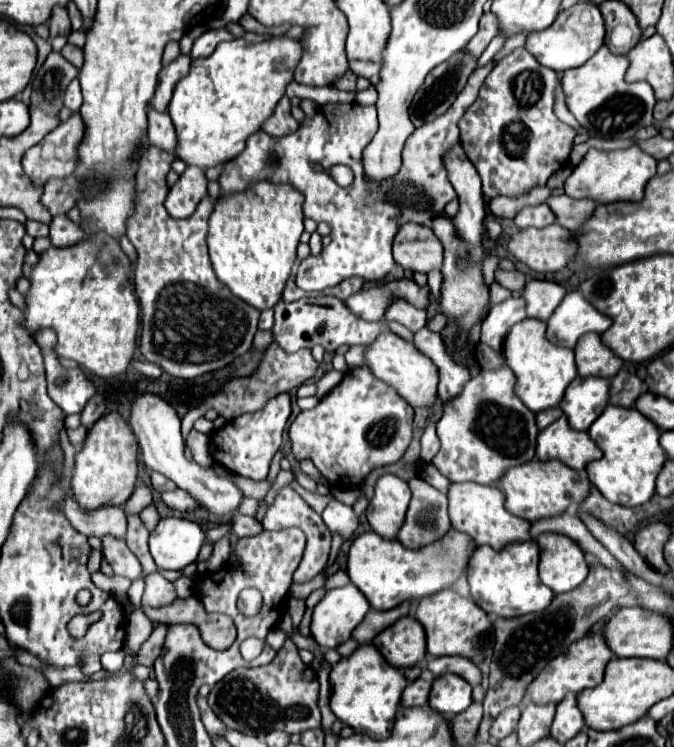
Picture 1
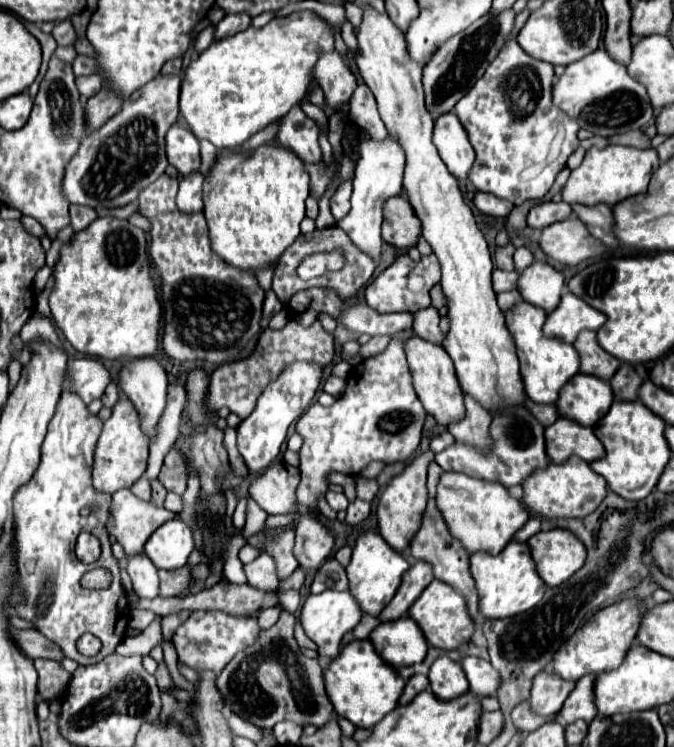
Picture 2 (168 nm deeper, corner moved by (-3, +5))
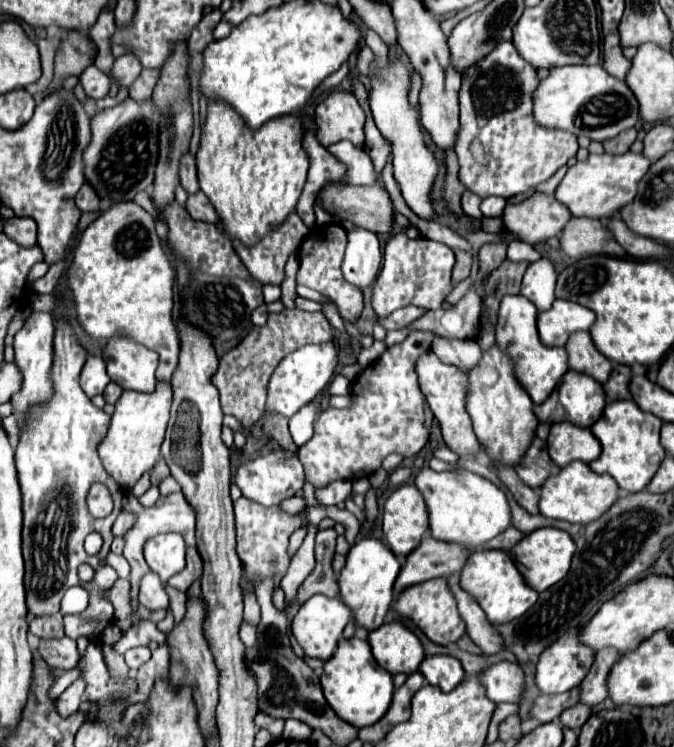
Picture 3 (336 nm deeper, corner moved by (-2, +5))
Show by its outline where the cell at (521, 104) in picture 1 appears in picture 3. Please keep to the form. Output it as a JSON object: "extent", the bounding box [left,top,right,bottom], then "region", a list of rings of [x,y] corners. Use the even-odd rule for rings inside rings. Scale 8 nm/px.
{"extent":[455,42,577,198],"region":[[[503,42],[483,58],[479,64],[469,68],[463,74],[463,84],[459,90],[459,104],[461,104],[461,130],[455,152],[459,156],[459,178],[461,182],[475,192],[477,196],[501,196],[511,198],[529,190],[535,190],[537,184],[549,180],[561,166],[567,164],[569,158],[577,154],[577,136],[567,130],[551,130],[535,124],[533,116],[533,94],[539,86],[537,70],[521,58],[513,42]]]}

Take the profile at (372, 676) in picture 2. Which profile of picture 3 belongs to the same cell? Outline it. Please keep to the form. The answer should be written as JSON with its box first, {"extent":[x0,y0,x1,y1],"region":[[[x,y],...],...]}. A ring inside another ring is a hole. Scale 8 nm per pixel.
{"extent":[321,638,393,728],"region":[[[359,638],[339,640],[337,650],[325,662],[321,686],[335,714],[345,722],[351,722],[355,728],[367,728],[379,722],[389,710],[393,698],[393,676],[387,670],[379,668],[379,664],[375,664],[367,640],[359,640]]]}

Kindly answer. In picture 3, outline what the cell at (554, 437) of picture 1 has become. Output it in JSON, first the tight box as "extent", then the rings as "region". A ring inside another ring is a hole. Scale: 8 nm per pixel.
{"extent":[547,424,601,466],"region":[[[553,424],[547,438],[549,456],[557,466],[567,466],[571,460],[591,462],[599,458],[601,444],[595,440],[589,428],[579,428],[575,424]]]}

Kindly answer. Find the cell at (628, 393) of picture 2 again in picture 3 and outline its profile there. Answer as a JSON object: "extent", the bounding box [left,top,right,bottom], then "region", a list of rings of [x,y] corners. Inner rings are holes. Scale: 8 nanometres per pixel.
{"extent":[603,364,631,400],"region":[[[615,364],[609,380],[603,384],[607,400],[631,400],[629,382],[631,382],[631,368],[625,364]]]}

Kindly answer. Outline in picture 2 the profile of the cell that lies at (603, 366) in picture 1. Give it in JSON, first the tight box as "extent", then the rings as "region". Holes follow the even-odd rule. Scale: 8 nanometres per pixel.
{"extent":[574,330,620,380],"region":[[[592,330],[580,332],[580,336],[574,342],[574,348],[580,356],[580,372],[584,374],[592,374],[602,380],[610,380],[620,366],[620,362],[614,356],[610,356],[608,352],[600,348],[596,340],[596,332]]]}

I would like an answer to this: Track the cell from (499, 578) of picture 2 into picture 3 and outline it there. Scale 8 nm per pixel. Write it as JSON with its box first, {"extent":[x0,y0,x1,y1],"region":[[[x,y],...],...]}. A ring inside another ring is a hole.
{"extent":[461,550,539,624],"region":[[[507,550],[473,552],[461,570],[461,586],[463,586],[463,590],[471,592],[471,596],[475,596],[475,600],[479,602],[479,606],[483,608],[483,612],[485,612],[487,620],[491,620],[491,624],[503,624],[503,622],[511,622],[511,620],[523,616],[537,602],[537,596],[539,596],[533,588],[529,588],[529,584],[517,570],[517,566]]]}

